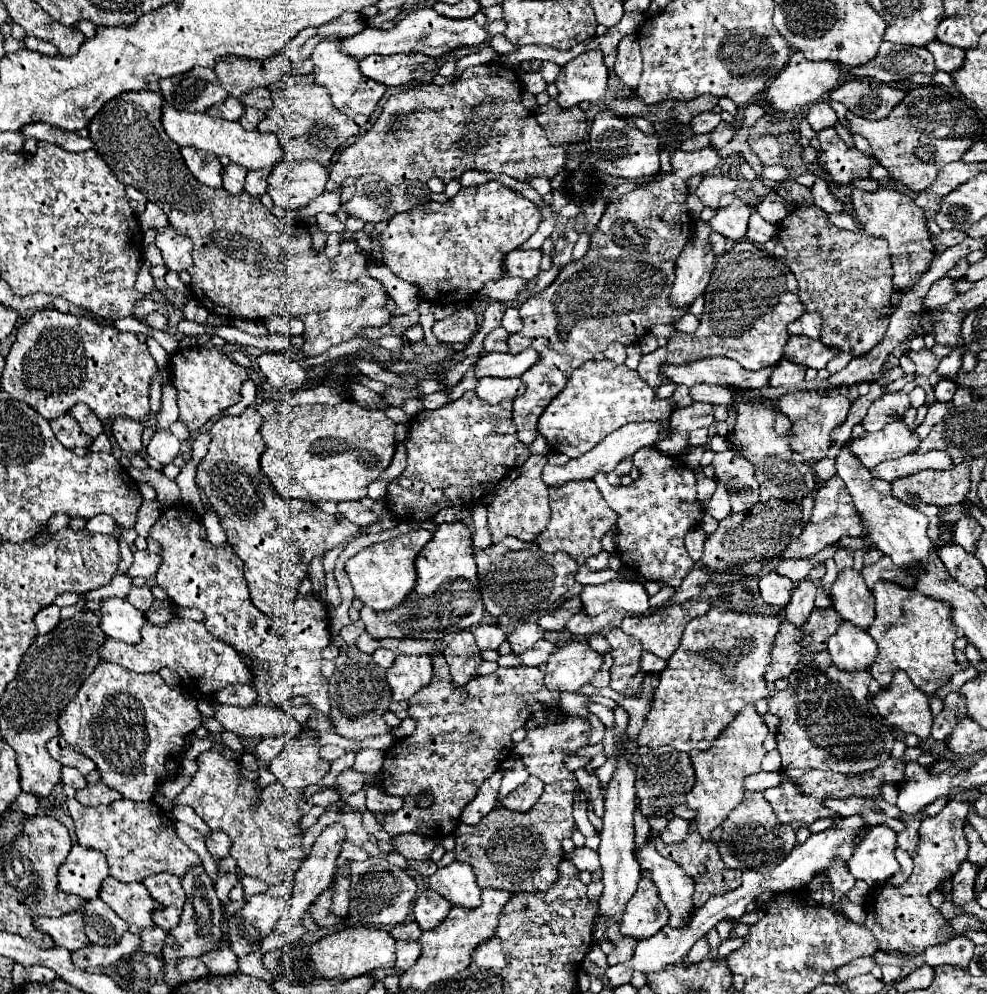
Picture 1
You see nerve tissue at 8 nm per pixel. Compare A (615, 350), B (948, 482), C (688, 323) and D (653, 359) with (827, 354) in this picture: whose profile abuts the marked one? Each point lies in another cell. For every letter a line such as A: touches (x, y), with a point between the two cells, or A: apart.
A: apart
B: apart
C: apart
D: touches (784, 345)

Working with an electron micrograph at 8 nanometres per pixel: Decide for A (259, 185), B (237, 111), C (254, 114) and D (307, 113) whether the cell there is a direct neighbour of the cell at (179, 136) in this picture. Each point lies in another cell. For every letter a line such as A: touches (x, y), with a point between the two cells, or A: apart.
A: touches (259, 168)
B: touches (221, 118)
C: touches (245, 128)
D: touches (275, 135)

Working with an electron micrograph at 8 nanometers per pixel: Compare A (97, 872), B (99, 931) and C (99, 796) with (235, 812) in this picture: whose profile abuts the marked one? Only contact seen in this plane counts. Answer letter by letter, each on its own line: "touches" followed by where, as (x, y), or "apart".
A: apart
B: apart
C: apart

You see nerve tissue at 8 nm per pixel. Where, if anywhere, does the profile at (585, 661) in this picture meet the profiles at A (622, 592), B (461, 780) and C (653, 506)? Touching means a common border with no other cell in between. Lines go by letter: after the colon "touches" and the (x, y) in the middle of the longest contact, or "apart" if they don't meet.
A: apart
B: touches (546, 685)
C: apart

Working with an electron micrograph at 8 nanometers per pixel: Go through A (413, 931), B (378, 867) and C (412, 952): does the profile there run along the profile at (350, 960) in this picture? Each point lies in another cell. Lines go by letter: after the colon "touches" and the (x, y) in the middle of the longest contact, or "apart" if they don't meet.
A: touches (392, 935)
B: touches (369, 926)
C: touches (395, 953)

